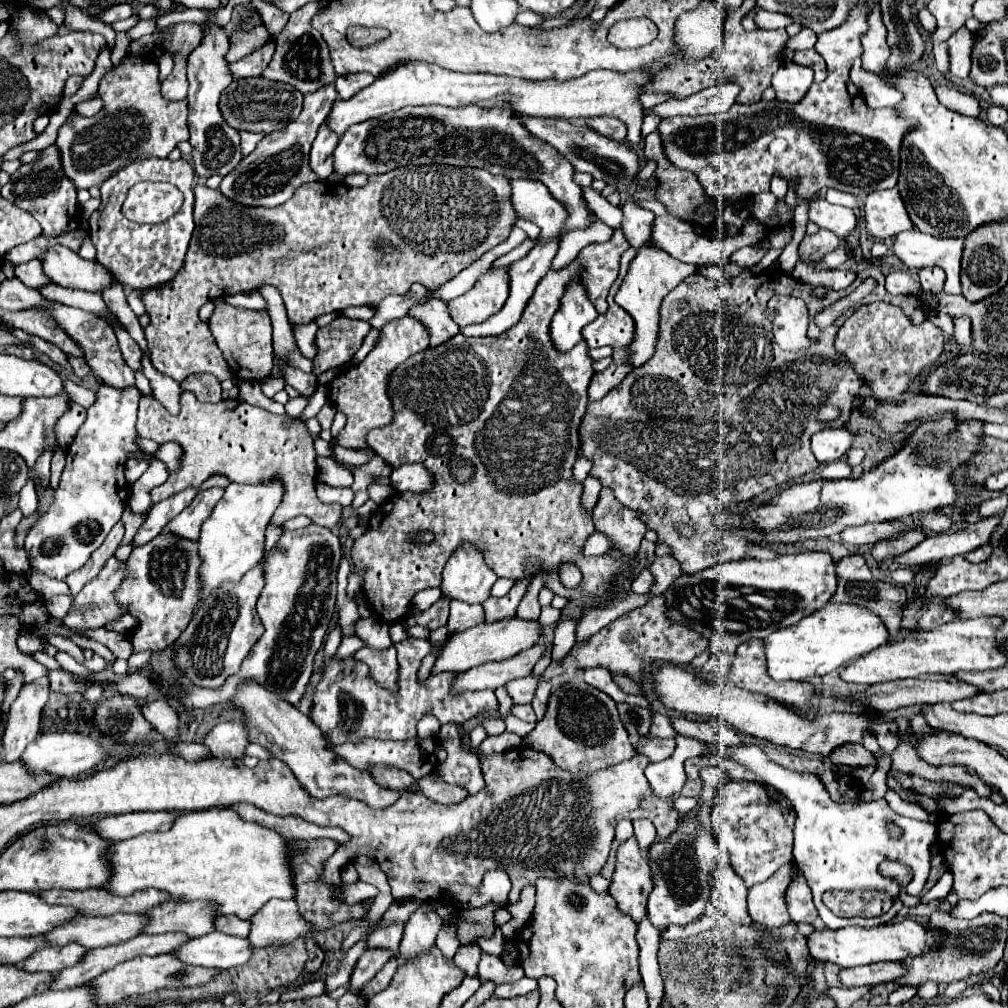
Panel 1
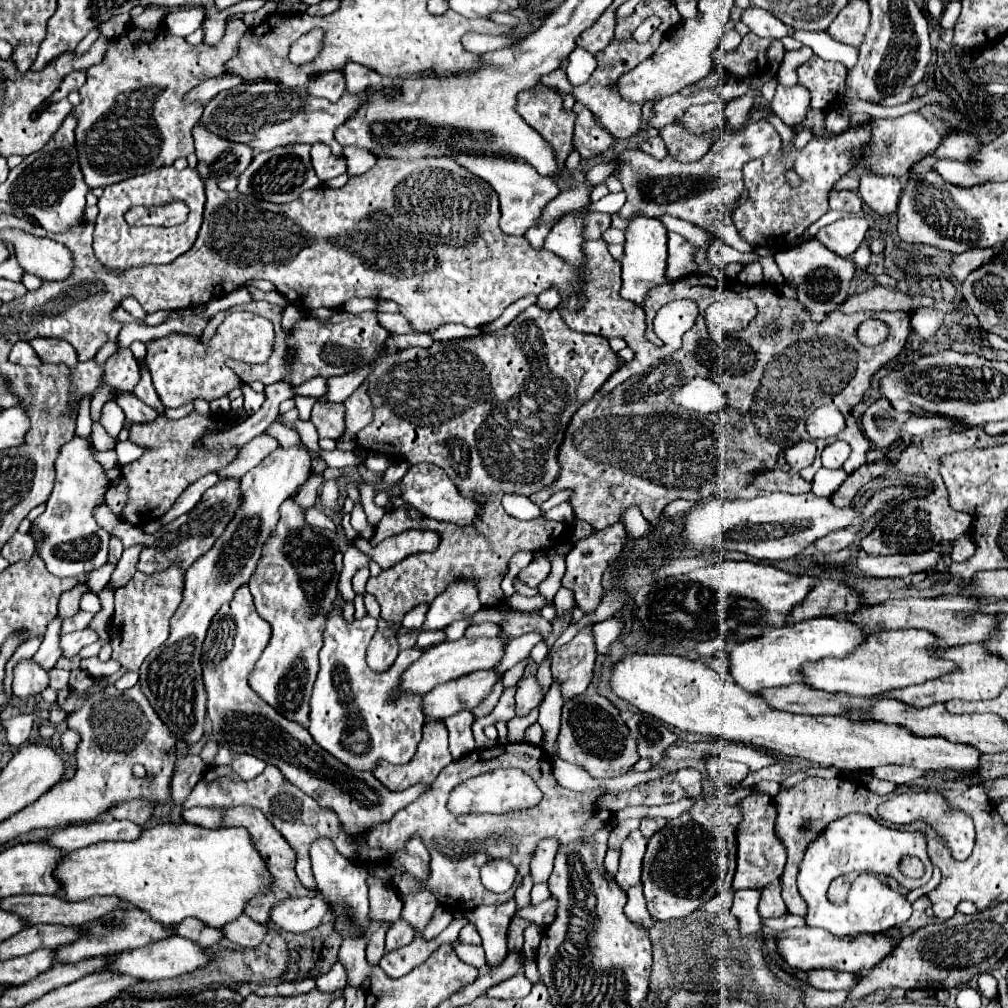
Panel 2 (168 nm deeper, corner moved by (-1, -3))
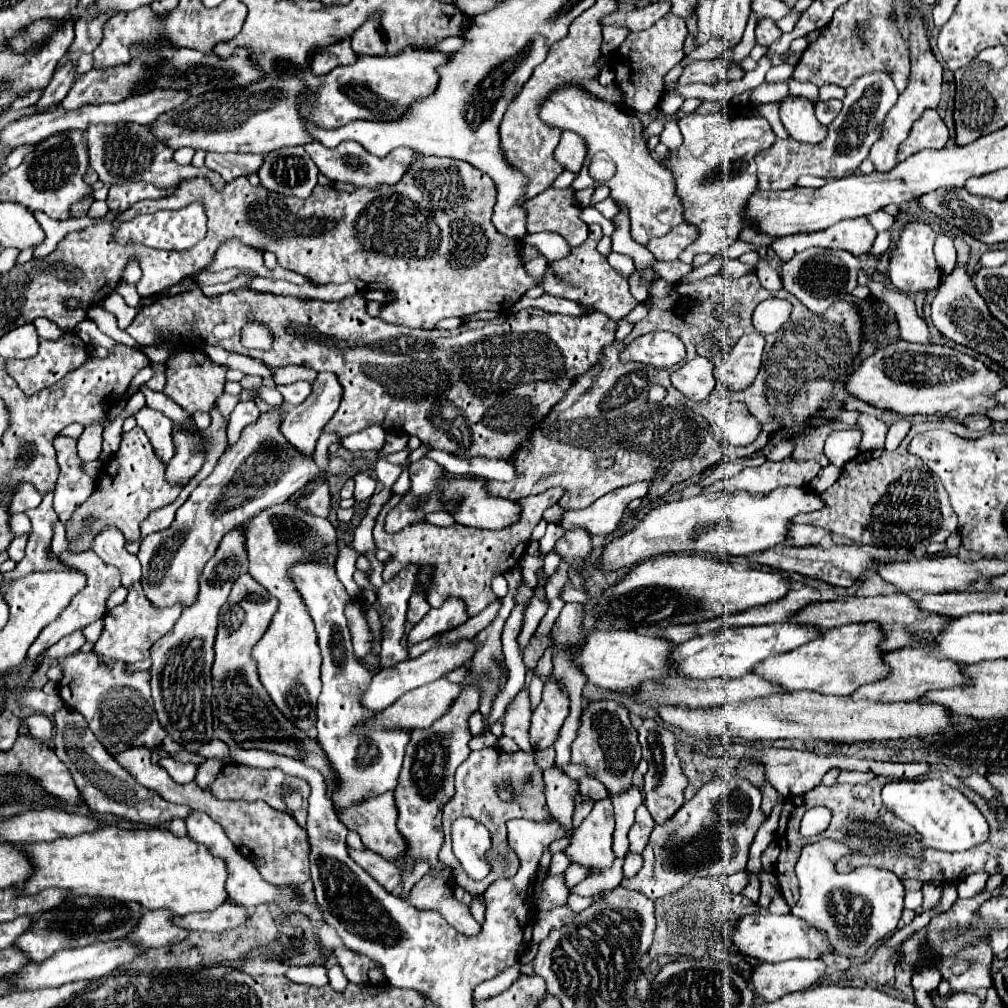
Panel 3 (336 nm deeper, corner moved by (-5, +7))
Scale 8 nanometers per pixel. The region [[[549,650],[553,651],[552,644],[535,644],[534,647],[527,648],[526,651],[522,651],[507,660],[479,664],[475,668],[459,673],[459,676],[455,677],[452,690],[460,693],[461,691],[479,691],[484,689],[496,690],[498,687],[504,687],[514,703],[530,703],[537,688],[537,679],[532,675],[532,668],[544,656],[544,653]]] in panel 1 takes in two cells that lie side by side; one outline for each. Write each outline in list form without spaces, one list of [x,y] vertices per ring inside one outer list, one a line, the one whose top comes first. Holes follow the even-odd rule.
[[[535,644],[534,647],[527,648],[526,651],[507,660],[479,664],[475,668],[459,673],[459,676],[455,677],[452,690],[460,693],[504,687],[510,680],[532,675],[532,668],[536,662],[549,650],[553,651],[552,644]]]
[[[534,675],[510,680],[505,684],[504,689],[510,695],[514,703],[530,703],[537,688],[537,679]]]

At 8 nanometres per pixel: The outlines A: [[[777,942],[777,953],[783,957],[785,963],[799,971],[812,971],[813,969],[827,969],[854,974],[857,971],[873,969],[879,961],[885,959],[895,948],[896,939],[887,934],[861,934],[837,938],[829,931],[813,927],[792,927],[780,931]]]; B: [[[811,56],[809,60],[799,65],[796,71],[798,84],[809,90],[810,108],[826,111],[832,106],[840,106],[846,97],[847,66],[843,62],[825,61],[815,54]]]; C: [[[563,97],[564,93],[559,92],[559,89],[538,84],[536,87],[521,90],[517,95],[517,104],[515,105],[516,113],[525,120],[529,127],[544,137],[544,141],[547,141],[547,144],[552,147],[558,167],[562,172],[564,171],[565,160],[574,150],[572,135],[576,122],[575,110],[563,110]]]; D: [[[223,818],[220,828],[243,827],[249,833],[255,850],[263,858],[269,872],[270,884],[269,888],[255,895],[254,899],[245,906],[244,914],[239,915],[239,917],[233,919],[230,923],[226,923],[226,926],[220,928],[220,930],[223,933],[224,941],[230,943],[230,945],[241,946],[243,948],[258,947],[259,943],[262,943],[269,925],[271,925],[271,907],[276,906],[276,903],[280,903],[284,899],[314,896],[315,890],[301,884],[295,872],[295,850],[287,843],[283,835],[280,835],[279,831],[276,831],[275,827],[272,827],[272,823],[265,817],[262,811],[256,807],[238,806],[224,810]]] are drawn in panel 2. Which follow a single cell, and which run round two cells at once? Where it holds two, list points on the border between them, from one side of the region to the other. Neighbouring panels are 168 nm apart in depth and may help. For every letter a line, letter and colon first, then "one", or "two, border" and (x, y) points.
A: one
B: one
C: one
D: two, border (244, 914), (257, 922), (268, 925)

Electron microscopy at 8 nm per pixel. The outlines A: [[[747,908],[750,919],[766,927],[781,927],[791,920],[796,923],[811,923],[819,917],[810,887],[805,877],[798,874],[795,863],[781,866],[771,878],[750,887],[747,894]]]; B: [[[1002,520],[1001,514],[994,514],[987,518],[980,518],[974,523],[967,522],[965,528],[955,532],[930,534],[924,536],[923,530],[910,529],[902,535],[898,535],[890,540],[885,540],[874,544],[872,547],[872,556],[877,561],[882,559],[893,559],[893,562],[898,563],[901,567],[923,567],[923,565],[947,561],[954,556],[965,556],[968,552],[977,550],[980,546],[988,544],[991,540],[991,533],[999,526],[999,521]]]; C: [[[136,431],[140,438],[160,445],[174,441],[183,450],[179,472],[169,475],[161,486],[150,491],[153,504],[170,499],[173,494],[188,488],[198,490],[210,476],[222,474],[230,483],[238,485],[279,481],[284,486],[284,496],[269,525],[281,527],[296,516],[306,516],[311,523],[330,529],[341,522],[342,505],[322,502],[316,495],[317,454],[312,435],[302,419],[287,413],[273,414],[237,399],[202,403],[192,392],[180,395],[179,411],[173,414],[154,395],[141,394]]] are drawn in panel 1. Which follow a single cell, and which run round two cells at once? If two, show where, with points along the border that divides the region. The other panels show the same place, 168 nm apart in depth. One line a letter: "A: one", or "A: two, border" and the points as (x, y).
A: two, border (797, 873), (787, 885), (784, 893), (784, 901), (791, 919)
B: two, border (924, 536), (914, 547), (892, 558)
C: one

